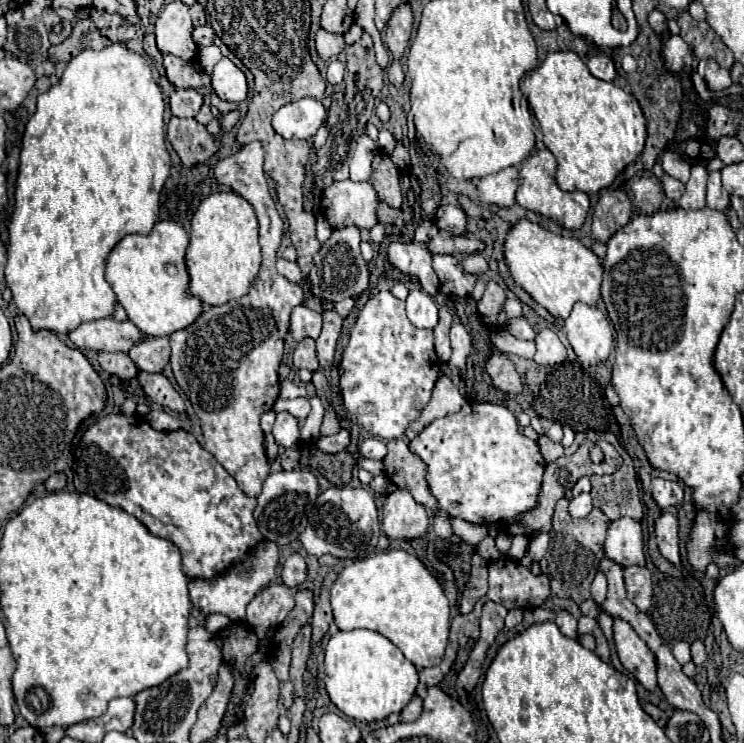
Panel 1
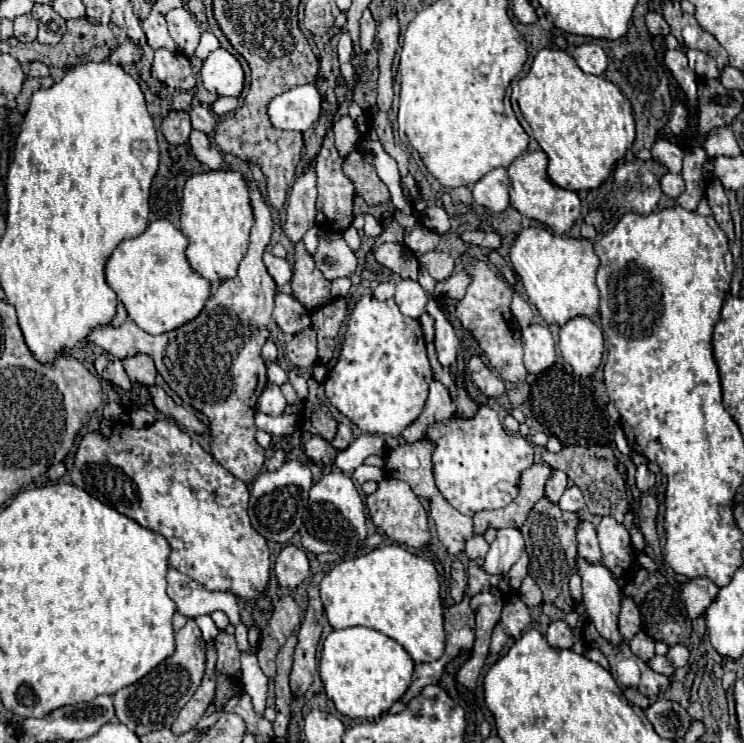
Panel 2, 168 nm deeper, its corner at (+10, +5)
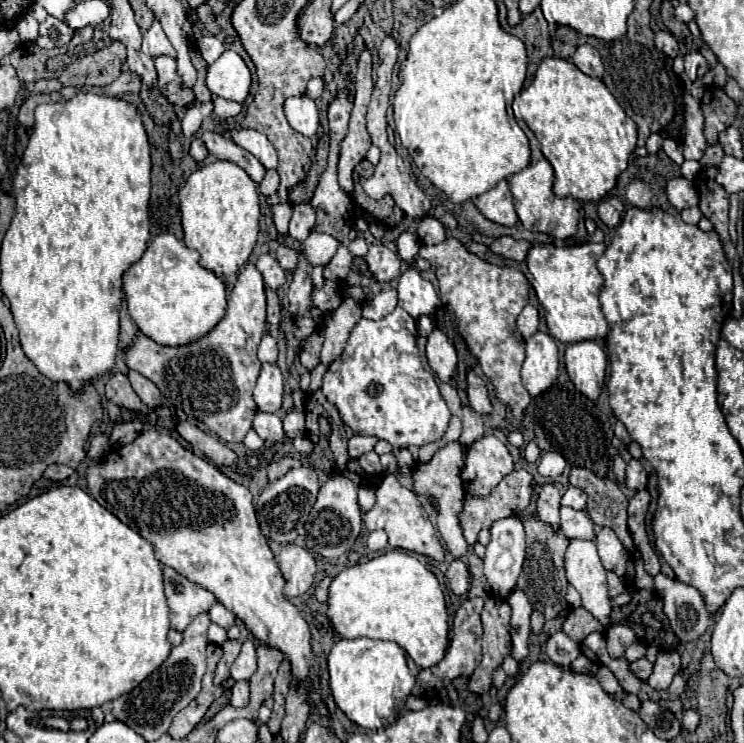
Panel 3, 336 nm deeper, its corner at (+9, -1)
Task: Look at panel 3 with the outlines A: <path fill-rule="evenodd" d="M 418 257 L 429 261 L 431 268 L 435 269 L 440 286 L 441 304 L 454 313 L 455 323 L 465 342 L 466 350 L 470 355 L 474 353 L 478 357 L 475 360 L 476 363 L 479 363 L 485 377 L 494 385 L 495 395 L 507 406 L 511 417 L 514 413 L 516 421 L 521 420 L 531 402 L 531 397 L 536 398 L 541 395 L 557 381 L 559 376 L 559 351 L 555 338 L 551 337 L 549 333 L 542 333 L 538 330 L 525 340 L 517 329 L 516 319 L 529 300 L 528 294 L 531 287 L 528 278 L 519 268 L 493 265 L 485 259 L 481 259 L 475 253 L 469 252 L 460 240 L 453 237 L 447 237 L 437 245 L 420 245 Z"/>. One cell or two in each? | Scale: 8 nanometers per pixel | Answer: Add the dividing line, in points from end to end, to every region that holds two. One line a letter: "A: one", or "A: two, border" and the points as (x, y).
A: two, border (525, 340), (524, 358), (520, 367), (520, 380), (531, 396)

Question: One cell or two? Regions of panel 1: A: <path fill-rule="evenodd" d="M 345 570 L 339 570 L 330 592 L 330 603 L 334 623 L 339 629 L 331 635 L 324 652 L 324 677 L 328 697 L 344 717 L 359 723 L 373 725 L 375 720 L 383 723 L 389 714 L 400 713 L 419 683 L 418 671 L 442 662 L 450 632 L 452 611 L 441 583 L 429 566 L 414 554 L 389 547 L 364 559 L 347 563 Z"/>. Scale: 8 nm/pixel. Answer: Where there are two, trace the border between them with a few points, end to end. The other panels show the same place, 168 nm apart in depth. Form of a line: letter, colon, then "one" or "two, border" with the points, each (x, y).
A: two, border (339, 630), (365, 628), (378, 631), (418, 670)

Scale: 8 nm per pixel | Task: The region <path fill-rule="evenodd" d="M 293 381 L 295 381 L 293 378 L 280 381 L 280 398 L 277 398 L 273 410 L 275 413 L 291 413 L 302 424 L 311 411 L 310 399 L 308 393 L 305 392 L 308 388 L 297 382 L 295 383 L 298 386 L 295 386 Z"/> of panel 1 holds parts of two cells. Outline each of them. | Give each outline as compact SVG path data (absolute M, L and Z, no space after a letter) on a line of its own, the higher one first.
M287 378L286 380L280 381L280 398L294 399L297 397L306 397L308 393L305 389L307 386L295 382L298 386L293 384L293 378Z
M309 396L297 397L294 399L277 398L273 405L273 410L275 413L291 413L294 418L297 418L297 421L302 424L307 418L309 411L311 411Z

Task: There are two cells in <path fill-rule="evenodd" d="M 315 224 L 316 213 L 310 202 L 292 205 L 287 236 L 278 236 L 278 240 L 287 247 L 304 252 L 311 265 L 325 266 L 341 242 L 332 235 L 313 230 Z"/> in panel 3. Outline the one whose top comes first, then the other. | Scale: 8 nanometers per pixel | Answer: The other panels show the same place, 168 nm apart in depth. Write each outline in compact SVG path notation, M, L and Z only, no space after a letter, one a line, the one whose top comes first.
M310 202L292 205L287 236L290 236L291 240L295 240L296 243L304 242L313 232L315 224L316 213Z
M313 230L313 232L308 236L308 239L301 243L296 243L295 240L291 240L290 236L278 236L278 240L283 241L287 247L304 252L313 266L325 266L328 264L341 244L341 242L332 237L332 235L319 233L319 231L316 230Z

